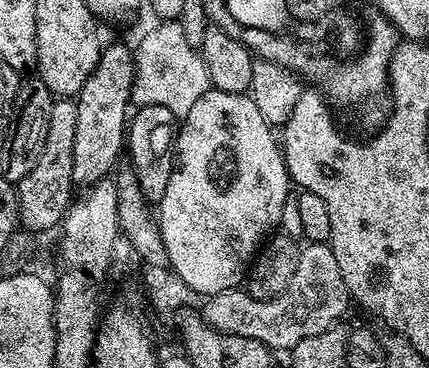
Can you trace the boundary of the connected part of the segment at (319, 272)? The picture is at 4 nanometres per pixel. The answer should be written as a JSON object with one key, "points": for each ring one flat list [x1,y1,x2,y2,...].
{"points":[[307,243,301,249,296,274,288,286,276,298,270,300,254,300,249,293,241,287,229,288,220,294,203,299,200,311,204,322,208,322,218,332,226,336,243,336,252,338,256,342,264,342,272,350,288,350,300,342,300,338,308,338,308,334,320,334,320,330,333,328,339,323,338,320,346,312,346,304,351,303,350,293,344,286,344,278,340,278,340,266,336,263,336,254,332,254,329,243,321,244]]}

